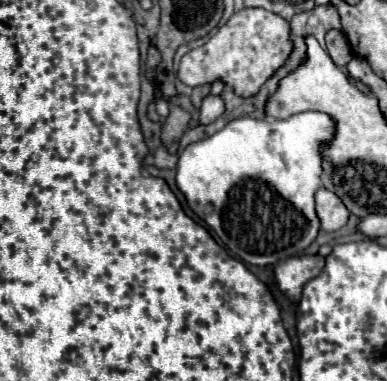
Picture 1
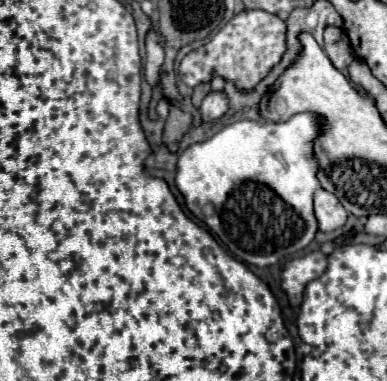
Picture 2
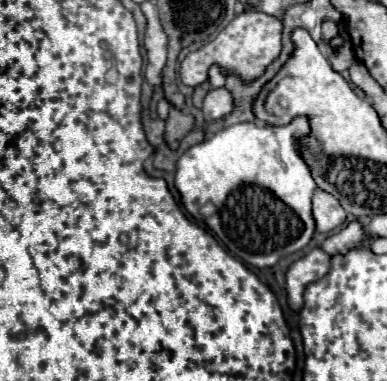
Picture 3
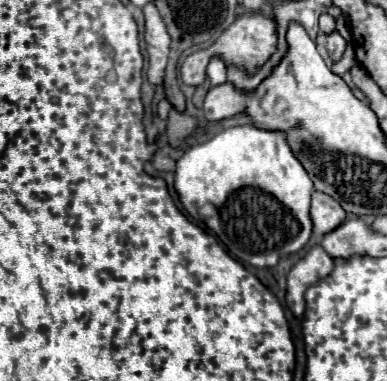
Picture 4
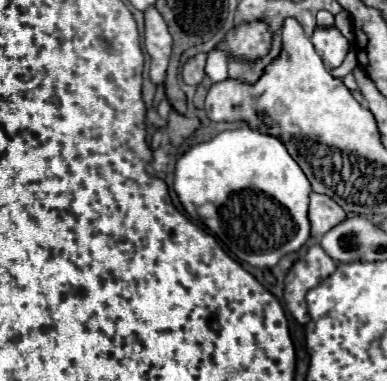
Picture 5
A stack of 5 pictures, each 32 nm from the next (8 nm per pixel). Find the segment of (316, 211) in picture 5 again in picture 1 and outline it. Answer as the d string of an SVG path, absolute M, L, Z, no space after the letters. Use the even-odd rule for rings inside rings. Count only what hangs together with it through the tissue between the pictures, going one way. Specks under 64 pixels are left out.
M320 188L316 192L316 212L322 222L322 230L328 230L328 232L340 230L350 218L350 212L348 208L344 208L342 200L326 188Z

